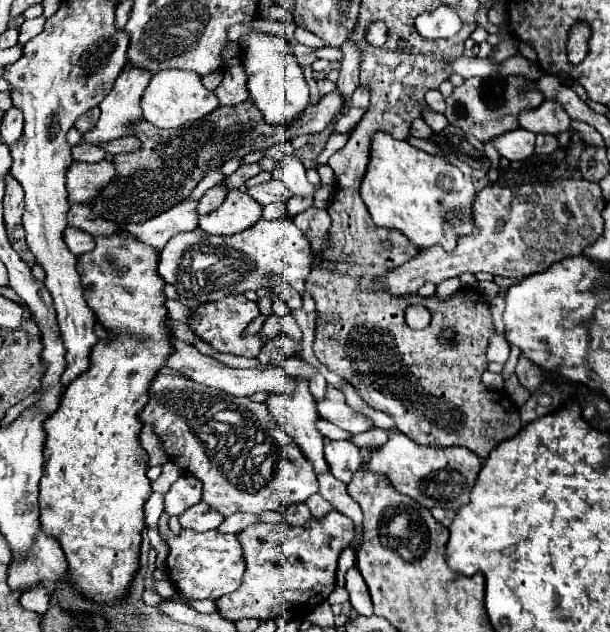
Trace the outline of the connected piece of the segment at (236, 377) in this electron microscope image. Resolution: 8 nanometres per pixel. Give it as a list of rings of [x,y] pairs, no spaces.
[[[174,338],[174,354],[166,360],[166,366],[172,368],[172,370],[178,370],[178,372],[184,372],[186,376],[190,376],[190,380],[198,382],[198,384],[204,384],[204,386],[210,386],[210,388],[216,388],[216,390],[222,390],[222,392],[228,392],[230,396],[252,396],[256,392],[264,392],[264,394],[292,394],[296,382],[294,378],[290,378],[282,368],[278,366],[272,366],[272,368],[264,368],[264,370],[258,370],[258,368],[230,368],[214,358],[208,358],[204,354],[200,354],[194,346],[186,344],[186,342],[180,342]]]

